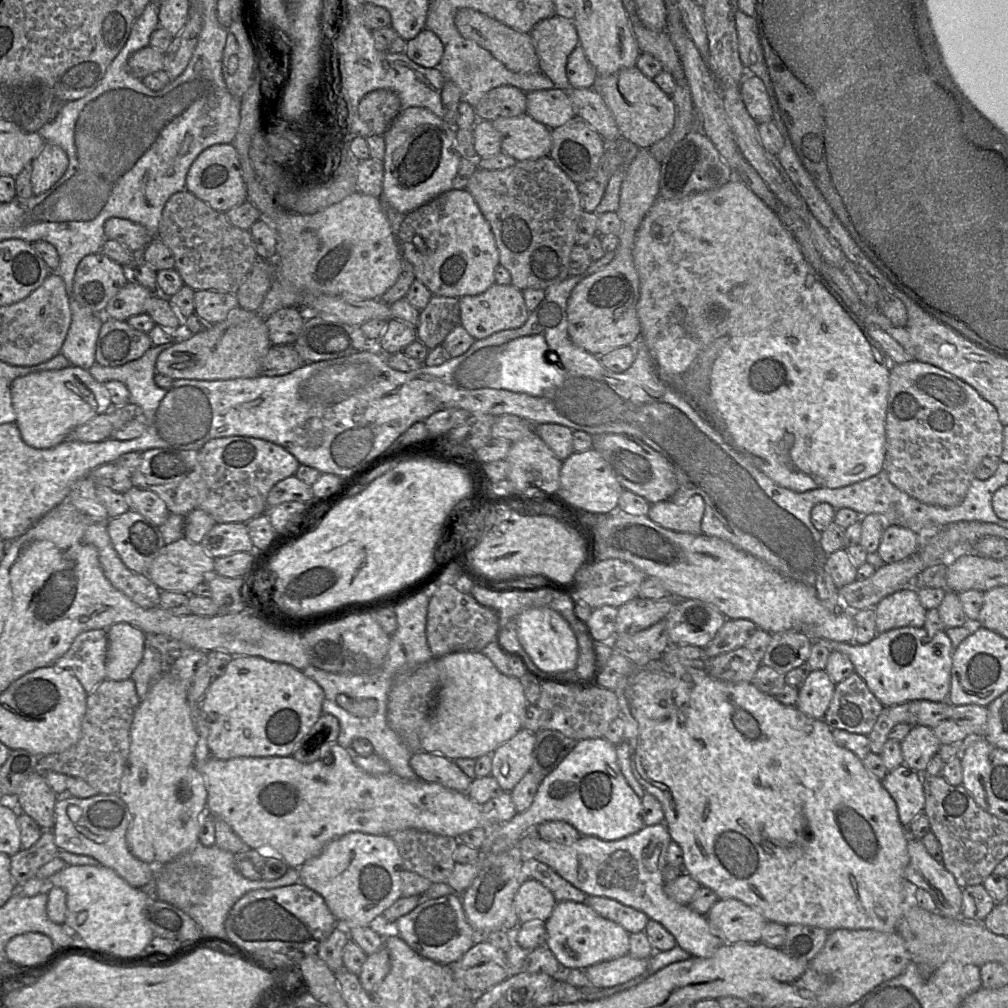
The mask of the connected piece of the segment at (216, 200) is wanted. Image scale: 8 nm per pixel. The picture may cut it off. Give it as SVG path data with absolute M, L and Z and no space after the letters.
M216 144L199 154L186 176L186 190L218 212L226 212L247 201L237 150L232 144Z

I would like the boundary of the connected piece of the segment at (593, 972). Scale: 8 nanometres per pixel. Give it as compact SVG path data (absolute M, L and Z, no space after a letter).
M630 954L609 961L599 962L584 969L588 980L597 988L623 984L643 974L648 959L638 959Z

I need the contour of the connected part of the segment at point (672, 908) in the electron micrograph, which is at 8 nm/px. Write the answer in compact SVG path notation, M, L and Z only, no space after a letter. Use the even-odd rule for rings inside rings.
M661 823L646 826L619 840L581 836L571 845L547 842L537 834L525 834L515 848L520 857L542 862L586 895L607 897L643 912L663 925L691 957L711 957L723 942L710 929L706 916L689 905L677 903L664 890L663 869L667 865L666 852L670 842L668 829Z

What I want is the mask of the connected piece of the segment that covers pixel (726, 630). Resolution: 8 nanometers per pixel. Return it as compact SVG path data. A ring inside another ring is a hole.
M748 619L726 620L712 641L704 647L708 658L743 647L758 627Z

